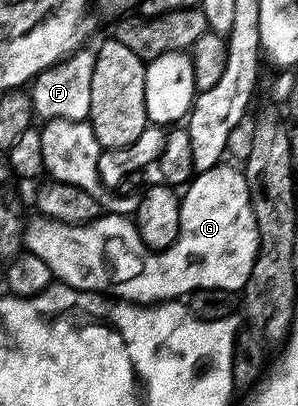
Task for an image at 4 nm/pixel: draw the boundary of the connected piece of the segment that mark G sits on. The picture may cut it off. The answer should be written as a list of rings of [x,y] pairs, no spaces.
[[[222,162],[206,172],[198,172],[189,181],[181,196],[179,234],[170,248],[141,252],[129,248],[128,242],[121,240],[122,217],[112,214],[102,214],[89,224],[63,224],[58,220],[36,219],[29,220],[25,225],[24,247],[31,254],[43,258],[60,283],[69,288],[78,288],[81,292],[104,294],[142,306],[181,300],[204,288],[240,293],[260,250],[259,227],[256,226],[251,196],[248,194],[247,178],[240,167],[232,168],[228,162]]]

